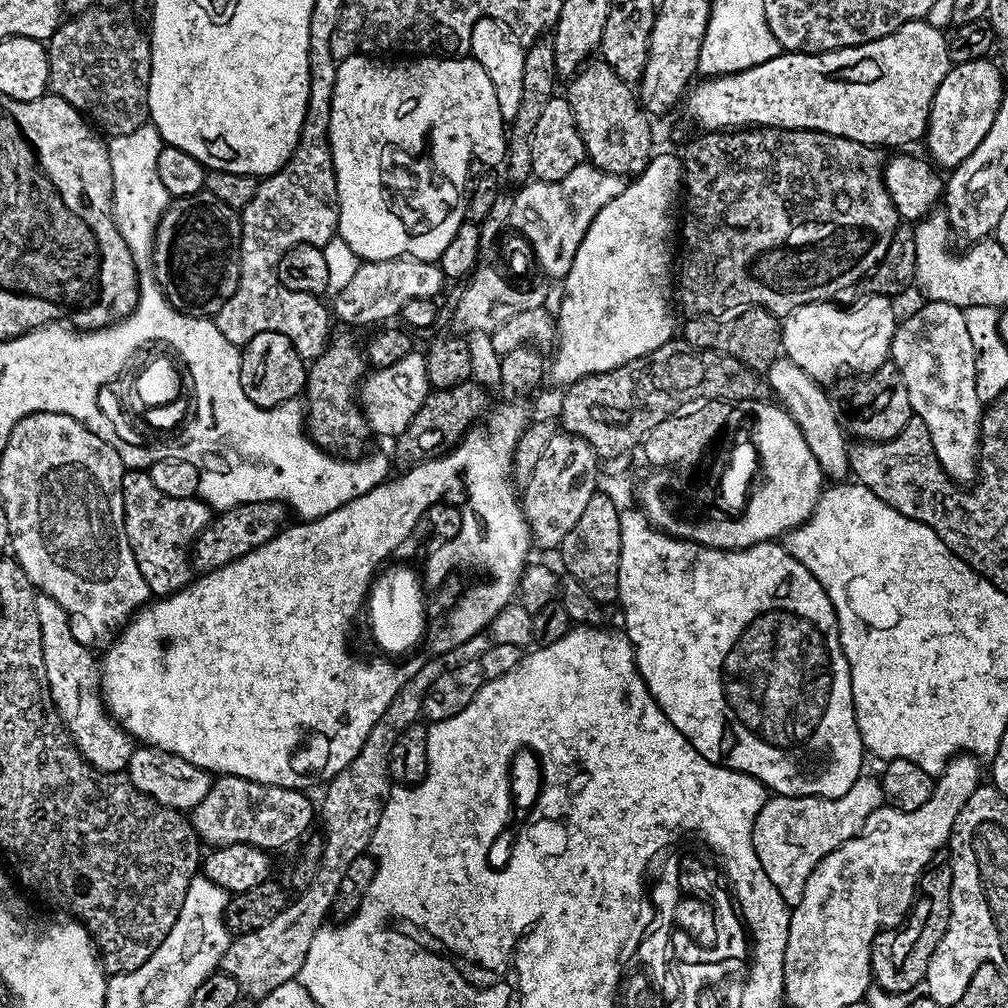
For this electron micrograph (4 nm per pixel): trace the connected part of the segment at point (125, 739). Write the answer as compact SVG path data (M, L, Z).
M43 594L36 596L38 622L42 630L42 650L46 662L46 678L50 686L52 700L58 714L64 719L64 725L76 743L77 750L94 766L103 772L124 772L128 767L134 741L122 725L112 719L100 691L101 669L98 660L86 645L80 644L78 637L72 633L73 621L70 613L54 598Z

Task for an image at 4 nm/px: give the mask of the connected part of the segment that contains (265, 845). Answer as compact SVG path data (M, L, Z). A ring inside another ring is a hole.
M217 775L198 806L191 809L192 829L205 845L221 848L249 844L265 850L295 845L312 827L312 804L298 788L283 788L247 780L241 776Z

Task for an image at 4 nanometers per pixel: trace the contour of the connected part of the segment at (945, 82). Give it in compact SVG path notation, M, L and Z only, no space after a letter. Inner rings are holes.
M992 58L953 64L949 68L946 78L942 78L942 86L938 86L934 94L934 102L928 115L927 155L933 165L953 170L970 157L994 123L1006 91L1004 84L1006 80L1000 74L999 63Z

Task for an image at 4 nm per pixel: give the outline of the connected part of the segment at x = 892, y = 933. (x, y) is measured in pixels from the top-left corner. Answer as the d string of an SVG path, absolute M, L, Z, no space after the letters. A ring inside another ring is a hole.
M936 855L916 881L916 898L906 919L895 930L881 930L872 943L872 979L875 987L886 992L908 992L925 983L930 958L946 934L952 903L952 865L943 855Z

